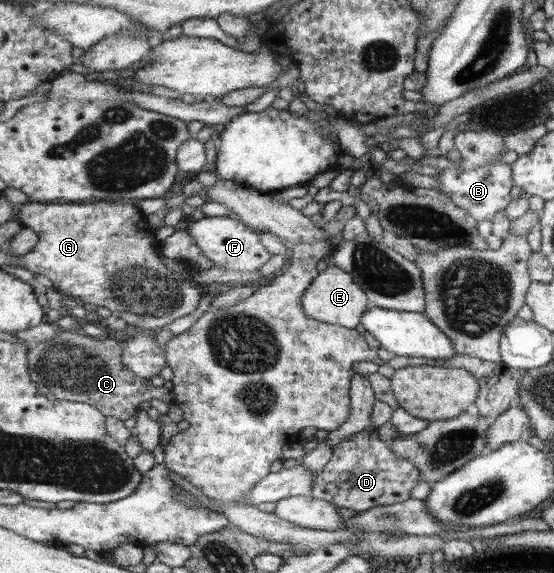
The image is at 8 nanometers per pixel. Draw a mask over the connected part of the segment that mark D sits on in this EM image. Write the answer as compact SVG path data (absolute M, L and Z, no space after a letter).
M362 431L338 444L332 459L315 476L312 495L357 513L410 499L421 471L405 457L397 457L391 443L392 439L380 440L377 431Z

